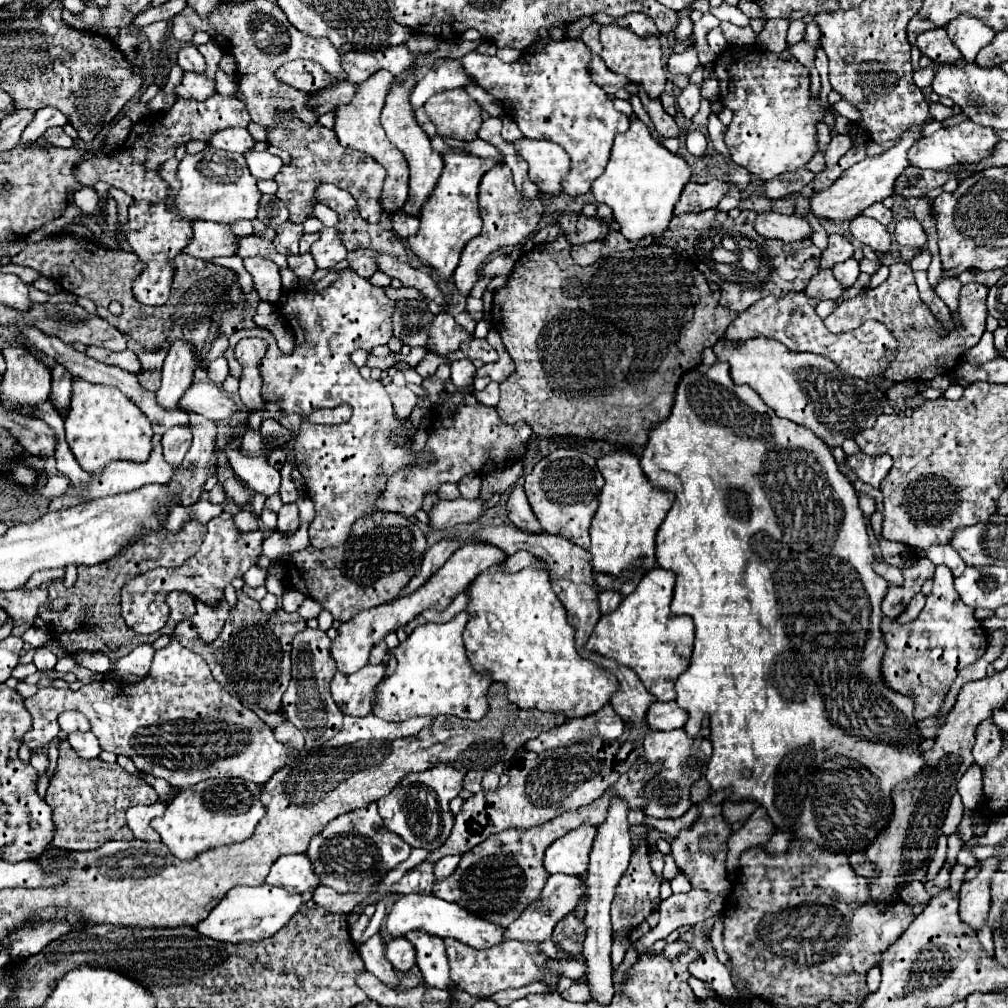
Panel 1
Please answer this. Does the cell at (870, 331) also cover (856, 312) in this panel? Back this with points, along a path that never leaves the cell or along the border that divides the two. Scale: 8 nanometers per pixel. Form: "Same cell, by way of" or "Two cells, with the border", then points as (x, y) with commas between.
Two cells, with the border (837, 333), (845, 333), (860, 328), (862, 323), (865, 323), (867, 320), (876, 320), (883, 323), (891, 331), (896, 341)

